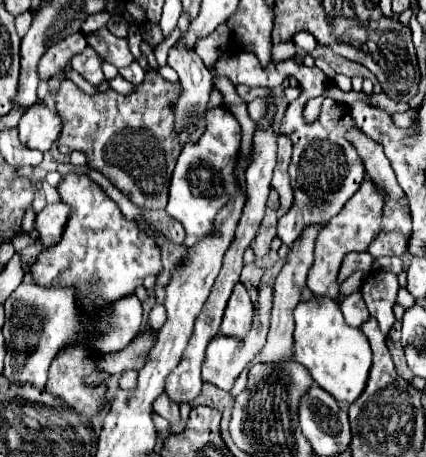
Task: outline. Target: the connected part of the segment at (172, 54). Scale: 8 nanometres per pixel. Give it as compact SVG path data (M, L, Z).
M181 16L181 18L179 18L181 38L179 38L177 44L169 50L169 66L179 74L179 82L181 82L181 86L183 86L181 98L175 102L175 130L179 132L181 144L185 144L185 142L197 142L197 138L203 134L203 114L205 114L205 110L207 110L209 92L211 92L211 88L213 88L211 72L207 70L207 66L203 64L203 60L195 54L195 50L187 50L185 42L183 42L183 34L187 34L187 26L189 26L189 18L187 18L187 16Z

